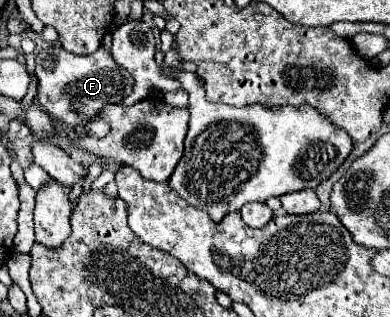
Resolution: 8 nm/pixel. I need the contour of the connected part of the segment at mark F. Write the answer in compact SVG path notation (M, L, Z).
M50 46L36 56L38 102L42 108L70 128L84 128L90 120L100 118L100 110L110 104L120 104L132 92L132 76L118 66L112 52L100 46L96 52L78 56L62 46Z

